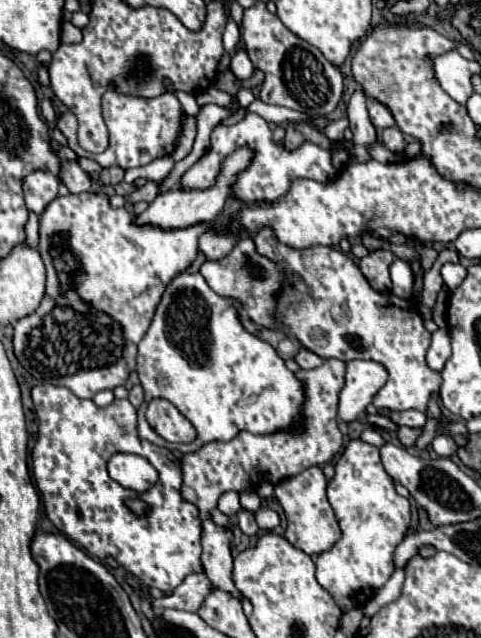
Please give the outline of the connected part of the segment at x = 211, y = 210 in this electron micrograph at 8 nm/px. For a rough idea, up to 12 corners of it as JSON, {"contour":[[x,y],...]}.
{"contour":[[237,148],[207,190],[175,186],[137,216],[165,230],[211,222],[255,152]]}

